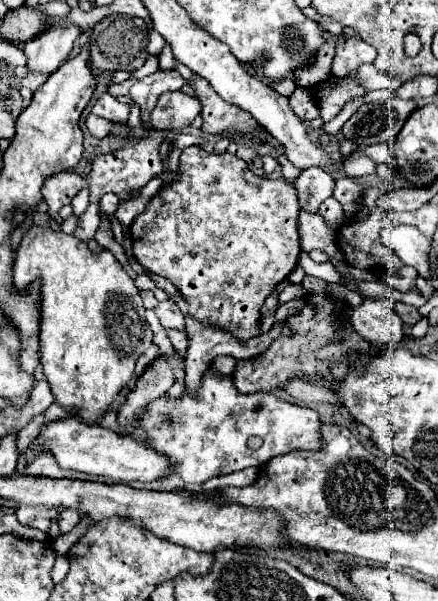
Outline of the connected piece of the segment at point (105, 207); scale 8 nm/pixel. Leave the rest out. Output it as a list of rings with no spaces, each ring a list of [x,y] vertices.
[[[107,193],[100,199],[101,210],[109,217],[115,218],[115,212],[119,204],[119,199],[113,193]]]

